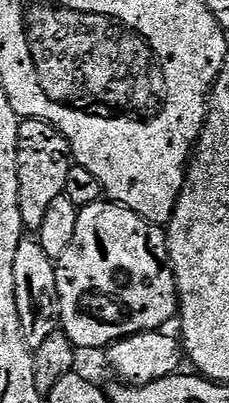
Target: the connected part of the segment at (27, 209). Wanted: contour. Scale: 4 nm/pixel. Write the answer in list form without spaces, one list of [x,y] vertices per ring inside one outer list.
[[[21,120],[18,127],[18,185],[20,187],[20,206],[22,207],[22,219],[25,230],[38,231],[42,227],[42,219],[46,216],[46,210],[54,199],[64,196],[66,187],[66,175],[70,175],[74,158],[70,143],[50,123],[45,121]]]

